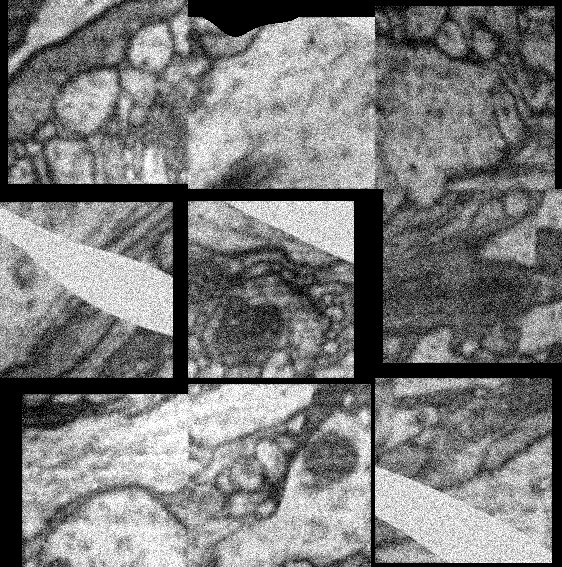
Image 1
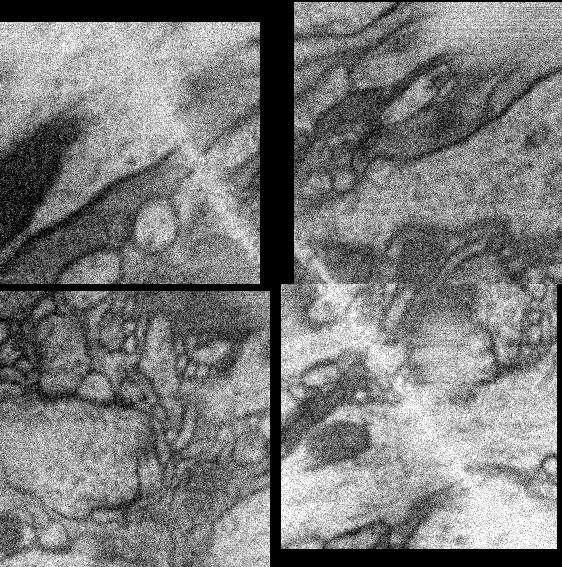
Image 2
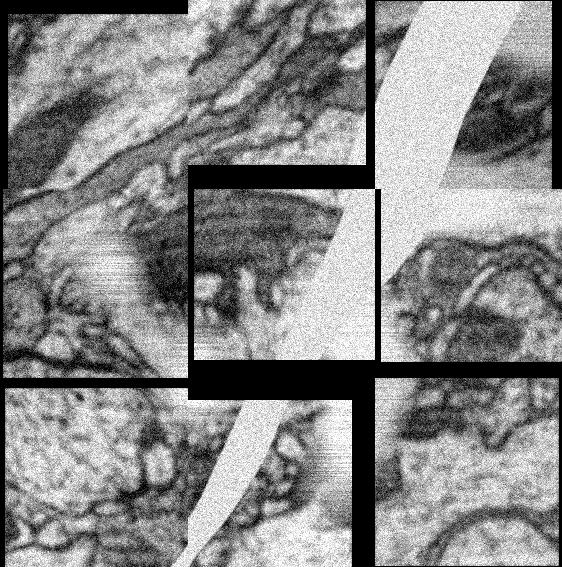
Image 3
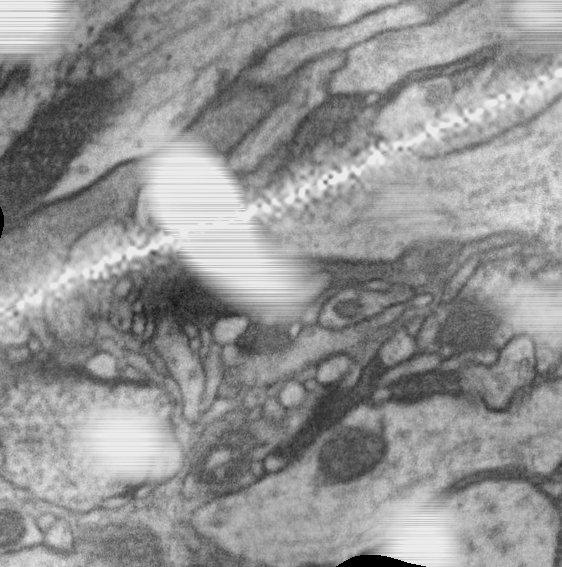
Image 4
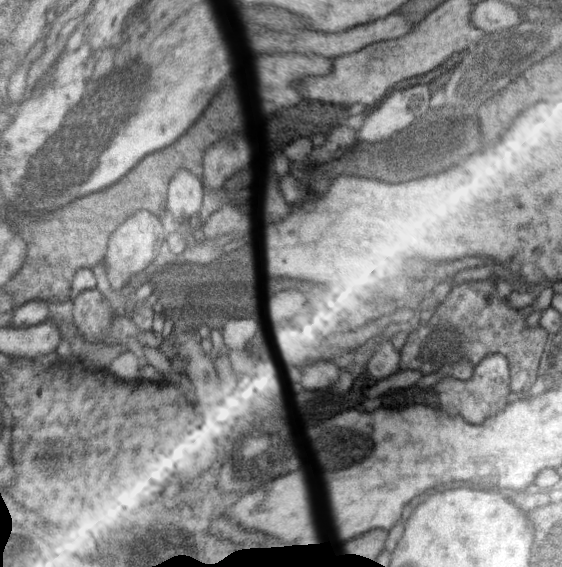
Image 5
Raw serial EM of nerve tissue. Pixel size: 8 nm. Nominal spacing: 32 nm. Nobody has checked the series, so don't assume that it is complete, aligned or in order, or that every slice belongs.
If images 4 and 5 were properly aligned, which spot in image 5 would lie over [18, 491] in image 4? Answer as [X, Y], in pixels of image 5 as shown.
[30, 514]

